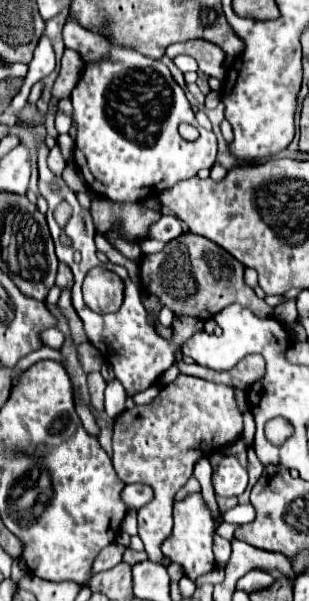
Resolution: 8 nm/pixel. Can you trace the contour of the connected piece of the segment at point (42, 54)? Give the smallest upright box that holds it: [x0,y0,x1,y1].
[25,37,55,87]

